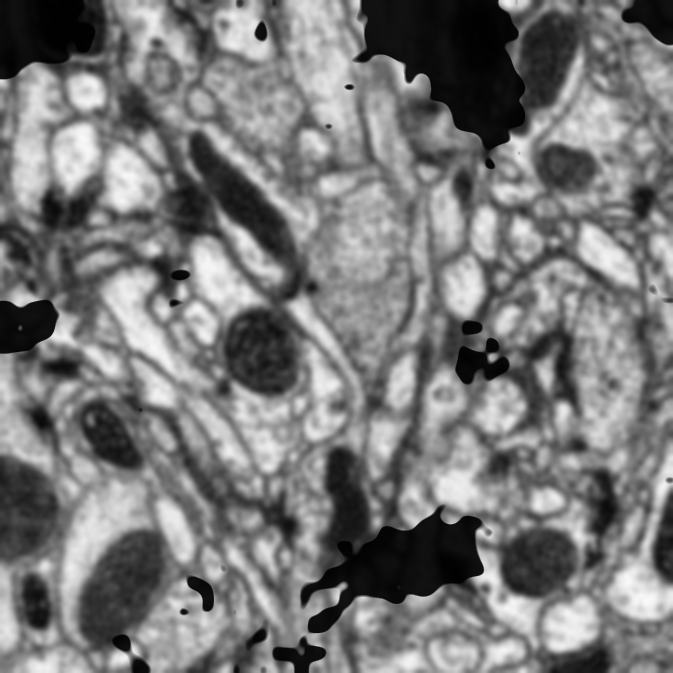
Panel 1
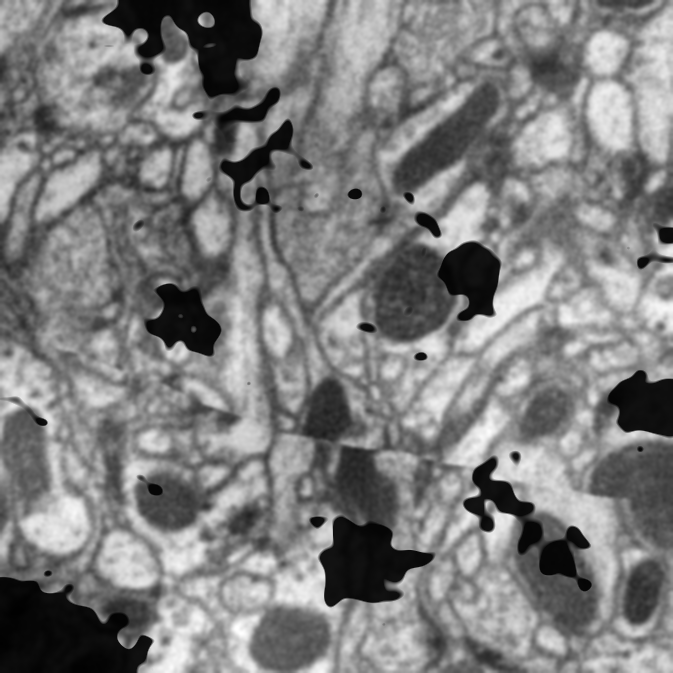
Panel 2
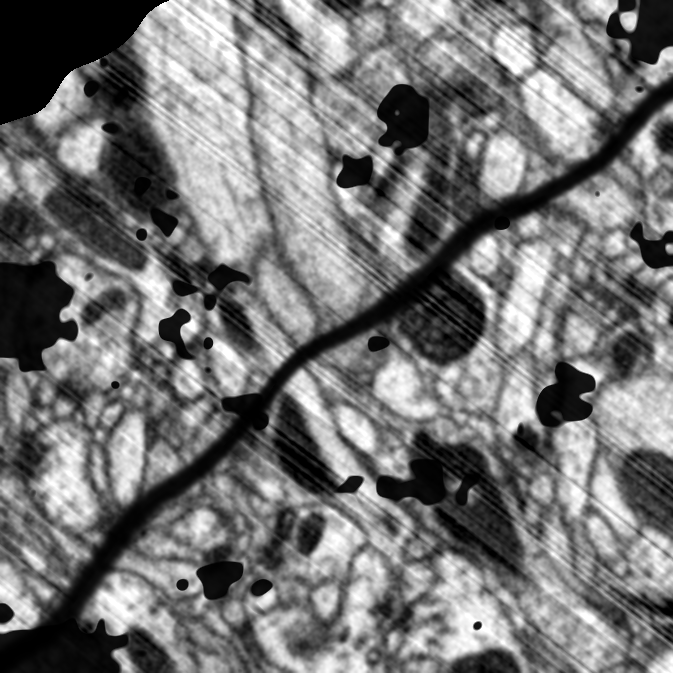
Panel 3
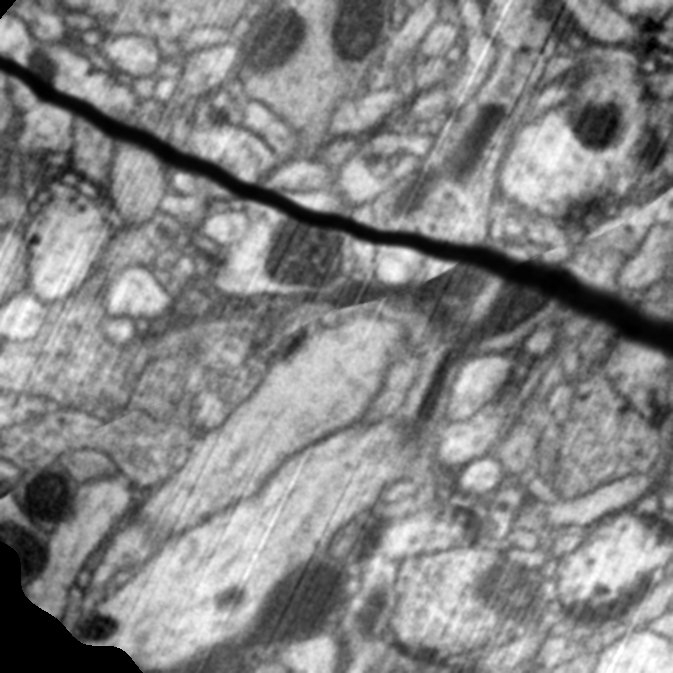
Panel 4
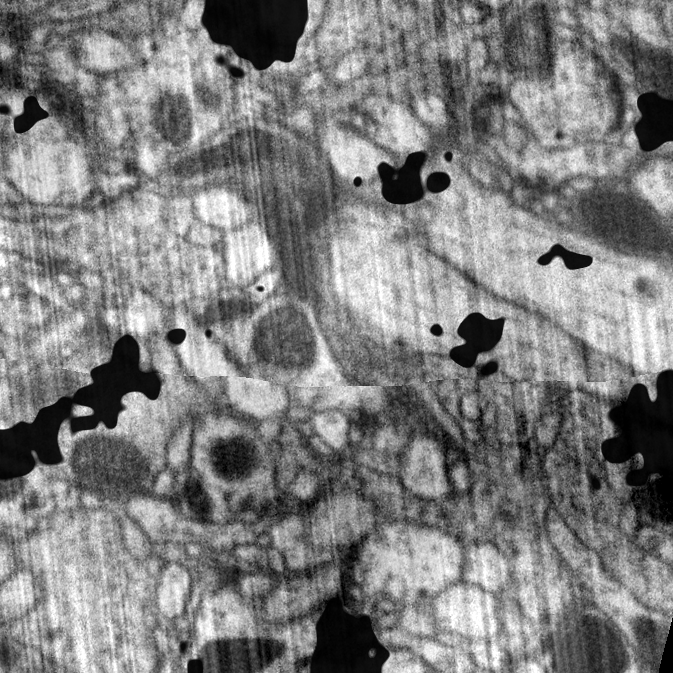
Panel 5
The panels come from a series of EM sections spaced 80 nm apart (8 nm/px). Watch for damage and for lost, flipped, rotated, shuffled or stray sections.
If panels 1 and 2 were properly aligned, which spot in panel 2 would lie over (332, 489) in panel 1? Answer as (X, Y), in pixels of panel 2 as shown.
(336, 428)

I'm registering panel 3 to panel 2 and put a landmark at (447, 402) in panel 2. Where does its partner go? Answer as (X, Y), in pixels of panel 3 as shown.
(533, 394)

